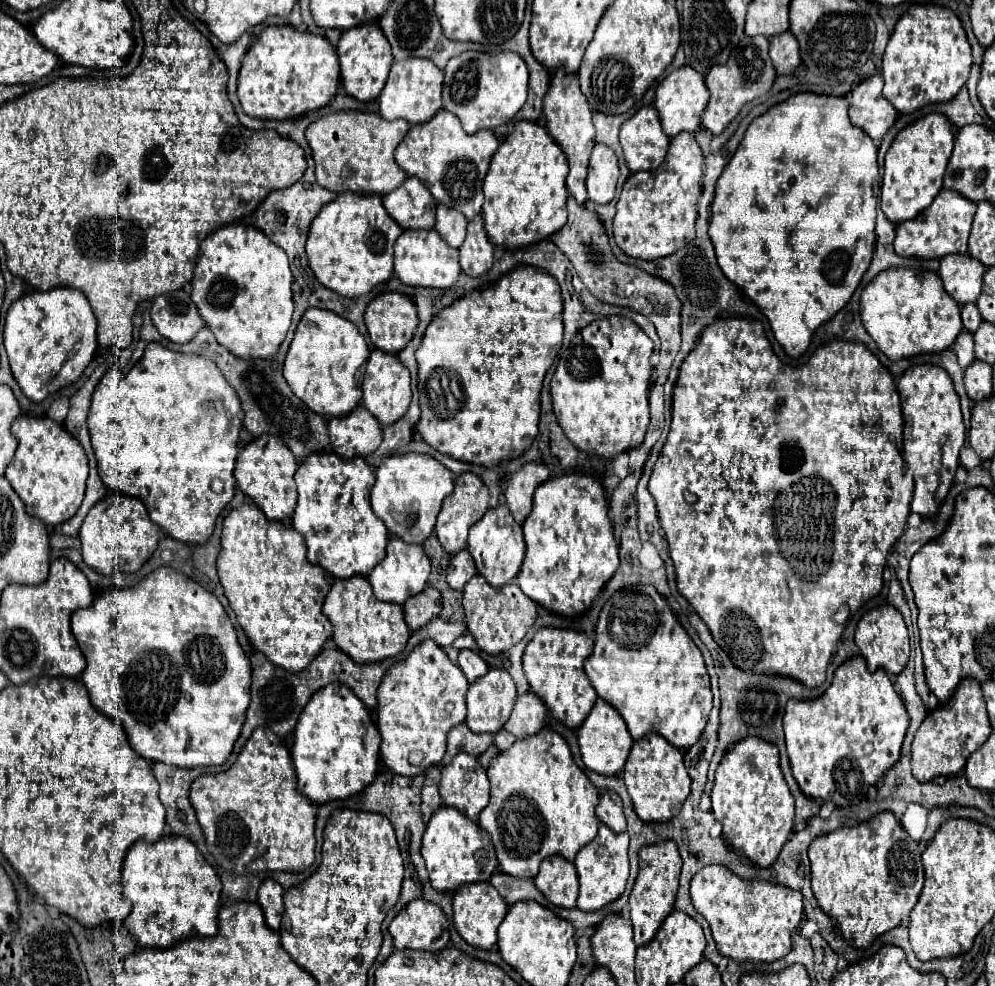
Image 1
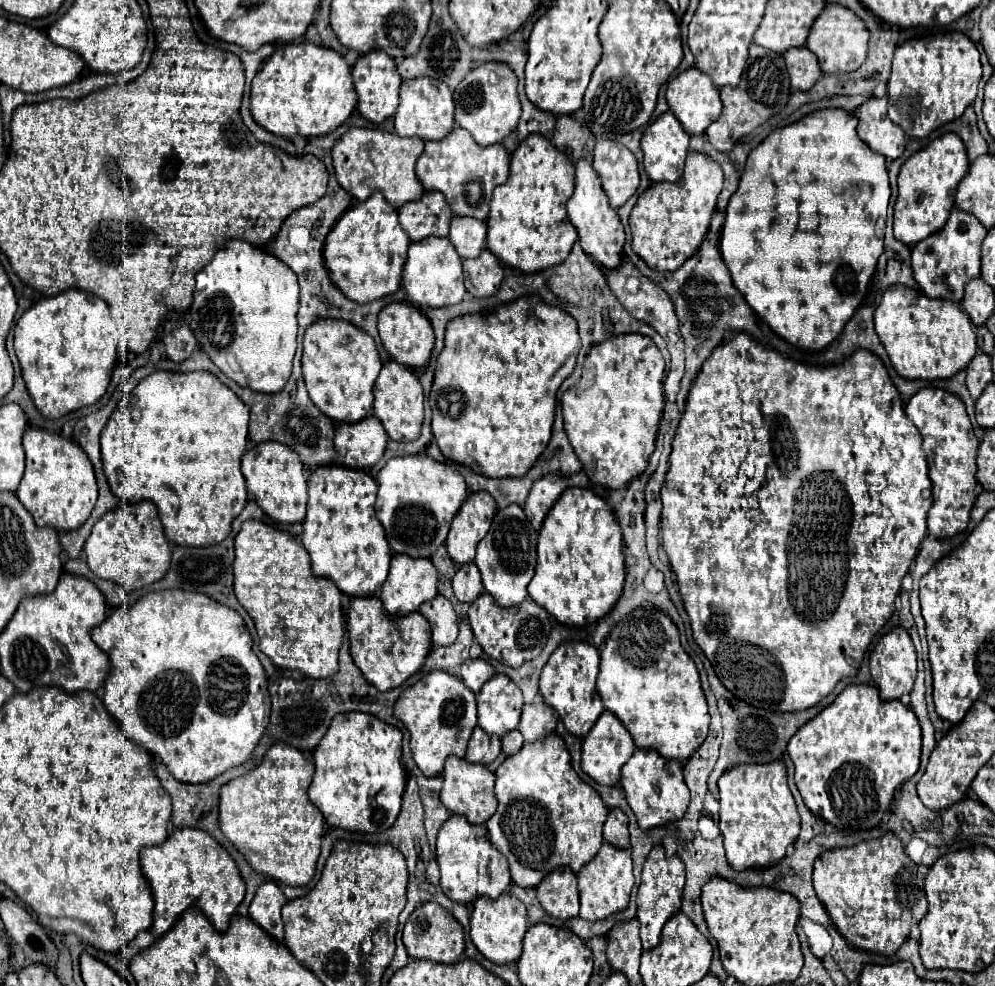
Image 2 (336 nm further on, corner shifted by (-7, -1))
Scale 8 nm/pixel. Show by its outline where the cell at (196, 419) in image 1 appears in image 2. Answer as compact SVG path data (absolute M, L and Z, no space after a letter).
M160 370L160 372L154 372L154 374L146 376L134 388L132 396L110 414L110 420L108 420L106 428L102 430L102 436L100 436L104 474L108 478L110 490L126 503L150 500L158 508L158 516L160 516L160 522L164 526L166 538L170 542L174 542L174 544L180 544L180 546L210 546L210 544L222 542L232 530L232 520L242 512L242 508L244 508L244 504L248 500L246 480L244 480L244 476L240 472L240 458L242 458L242 454L246 450L246 440L248 440L248 416L250 416L248 406L236 394L232 394L232 390L228 386L224 386L210 372L186 372L186 374L182 374L182 372L164 372L164 370Z

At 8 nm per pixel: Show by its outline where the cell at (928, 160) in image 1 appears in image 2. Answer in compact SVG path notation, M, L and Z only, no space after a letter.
M944 134L934 140L924 150L912 154L900 170L898 176L898 200L894 206L894 236L906 246L914 246L916 242L928 238L944 226L950 210L954 208L954 196L960 180L968 172L968 156L964 144L956 134Z

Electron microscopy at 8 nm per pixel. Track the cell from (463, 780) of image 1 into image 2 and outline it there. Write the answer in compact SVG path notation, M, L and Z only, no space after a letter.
M448 756L444 762L444 786L440 790L440 802L444 802L452 814L462 814L472 824L484 824L496 812L494 774L484 764L470 764L464 758Z

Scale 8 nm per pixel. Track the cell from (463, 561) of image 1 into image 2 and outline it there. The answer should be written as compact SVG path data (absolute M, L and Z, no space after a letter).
M476 564L460 566L452 578L452 586L454 586L454 594L460 602L472 602L476 596L480 596L484 592L484 586L480 580L480 570L476 568Z

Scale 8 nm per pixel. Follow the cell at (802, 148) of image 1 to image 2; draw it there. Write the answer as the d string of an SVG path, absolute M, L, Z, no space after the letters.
M826 108L826 110L818 110L814 114L804 116L796 124L774 130L760 146L756 146L750 152L744 172L742 172L740 186L728 202L726 222L724 222L722 238L720 238L722 260L726 262L726 266L732 274L732 282L740 290L740 294L744 296L748 306L762 320L766 320L768 326L780 338L784 338L786 342L790 342L794 346L808 348L808 350L822 350L842 334L846 322L852 318L852 314L860 306L860 302L868 290L870 278L876 270L876 262L882 254L882 236L876 234L876 224L878 224L878 220L886 220L886 208L888 208L888 200L890 200L890 182L888 182L888 172L886 172L886 160L876 152L872 154L870 146L858 138L856 124L858 124L858 120L854 114L848 114L840 108Z

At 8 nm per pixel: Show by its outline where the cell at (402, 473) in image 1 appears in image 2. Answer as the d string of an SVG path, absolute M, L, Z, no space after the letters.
M426 454L392 458L378 472L378 498L376 498L376 518L386 530L386 540L396 554L408 554L410 558L430 558L446 540L450 522L468 498L468 486L462 474L446 464L432 460Z

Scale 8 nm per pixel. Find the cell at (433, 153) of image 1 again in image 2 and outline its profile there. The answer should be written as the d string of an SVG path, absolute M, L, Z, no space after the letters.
M454 128L446 138L438 142L426 142L426 148L416 162L416 174L426 190L438 190L446 196L456 216L472 216L478 220L486 220L492 190L506 182L508 164L510 154L506 158L506 148L502 144L482 148L474 142L468 130Z

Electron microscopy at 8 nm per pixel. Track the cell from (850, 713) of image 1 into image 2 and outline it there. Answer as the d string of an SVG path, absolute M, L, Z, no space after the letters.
M850 684L812 722L788 742L796 766L794 782L812 814L838 830L876 828L894 800L894 792L920 766L922 738L916 714L900 700L882 700L872 684Z

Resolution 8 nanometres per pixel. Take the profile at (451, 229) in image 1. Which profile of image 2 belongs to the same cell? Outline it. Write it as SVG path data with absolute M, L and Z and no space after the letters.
M454 216L448 238L462 258L476 258L480 250L486 248L486 222L468 216Z

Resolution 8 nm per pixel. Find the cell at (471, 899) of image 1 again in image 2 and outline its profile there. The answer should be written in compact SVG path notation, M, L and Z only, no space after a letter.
M502 894L496 900L490 898L478 898L474 902L474 912L470 918L470 938L476 944L476 948L496 964L510 964L516 962L522 954L522 940L528 930L526 920L526 906L512 894Z

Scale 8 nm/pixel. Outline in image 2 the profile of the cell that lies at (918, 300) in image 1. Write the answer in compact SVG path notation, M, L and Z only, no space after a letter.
M892 286L884 292L874 312L874 324L892 366L908 380L952 378L952 374L964 370L978 352L976 330L958 302L932 300L920 290L908 290L906 286Z

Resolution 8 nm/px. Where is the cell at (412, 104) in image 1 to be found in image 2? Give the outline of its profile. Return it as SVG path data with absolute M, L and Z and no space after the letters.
M412 78L404 80L400 88L400 106L394 116L396 134L402 138L418 136L426 140L440 140L454 130L454 98L450 88L434 78Z

